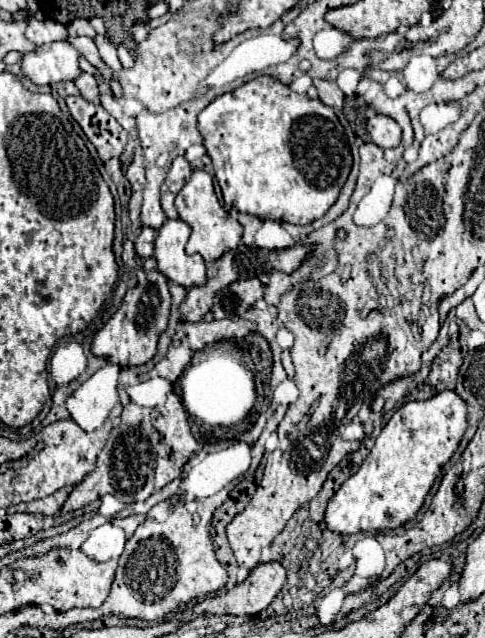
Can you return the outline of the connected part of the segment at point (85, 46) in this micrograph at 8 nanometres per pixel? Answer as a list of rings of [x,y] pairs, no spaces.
[[[68,37],[66,39],[70,45],[74,45],[74,49],[82,55],[82,57],[86,57],[94,67],[98,67],[106,77],[110,77],[110,71],[108,71],[108,67],[102,63],[102,59],[100,59],[100,55],[98,55],[98,51],[96,51],[96,45],[94,45],[94,41],[90,39],[90,37]]]

